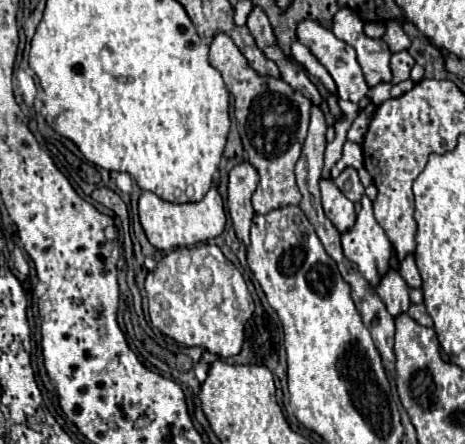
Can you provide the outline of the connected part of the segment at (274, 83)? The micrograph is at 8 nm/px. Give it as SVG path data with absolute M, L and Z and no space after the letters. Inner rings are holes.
M219 32L209 48L209 62L217 68L225 80L225 86L235 96L235 118L237 130L247 152L247 160L259 172L259 184L253 194L253 208L257 214L267 214L269 210L299 204L301 194L295 184L295 162L299 160L303 140L309 126L311 102L301 92L293 90L287 82L273 76L257 74L235 42Z

